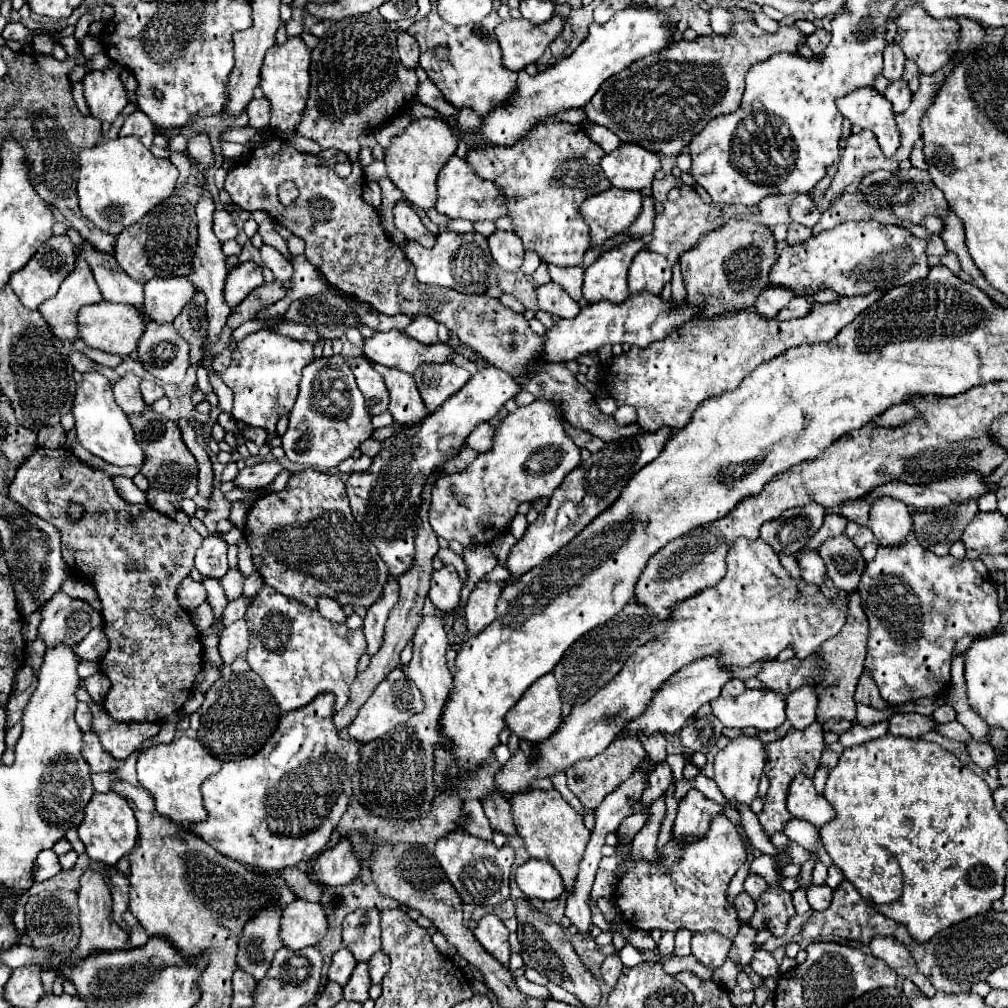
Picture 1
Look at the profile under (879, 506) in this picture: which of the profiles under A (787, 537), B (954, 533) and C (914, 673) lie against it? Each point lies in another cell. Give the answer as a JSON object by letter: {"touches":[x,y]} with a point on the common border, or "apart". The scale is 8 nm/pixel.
{"A":"apart","B":{"touches":[912,520]},"C":{"touches":[899,543]}}

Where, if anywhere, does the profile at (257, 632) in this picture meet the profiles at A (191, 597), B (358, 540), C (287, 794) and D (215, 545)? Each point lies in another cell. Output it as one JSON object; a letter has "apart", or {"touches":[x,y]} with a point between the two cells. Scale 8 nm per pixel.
{"A":"apart","B":{"touches":[301,603]},"C":{"touches":[312,700]},"D":"apart"}

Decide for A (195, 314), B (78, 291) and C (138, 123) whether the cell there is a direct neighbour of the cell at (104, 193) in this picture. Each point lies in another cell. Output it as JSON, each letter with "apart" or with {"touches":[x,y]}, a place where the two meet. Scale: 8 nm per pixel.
{"A":"apart","B":"apart","C":{"touches":[132,135]}}

